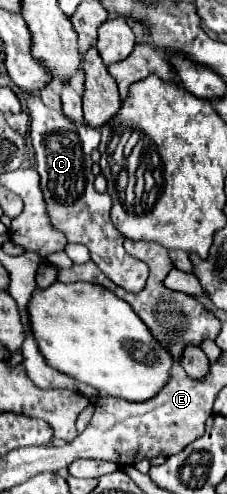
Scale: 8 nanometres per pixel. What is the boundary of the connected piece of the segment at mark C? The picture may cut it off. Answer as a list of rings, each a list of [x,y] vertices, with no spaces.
[[[29,98],[27,106],[31,116],[29,136],[35,148],[37,172],[41,176],[41,190],[53,228],[63,232],[67,236],[67,242],[87,246],[91,252],[91,260],[117,286],[125,288],[127,292],[141,292],[141,288],[147,282],[149,268],[145,262],[131,258],[125,252],[123,248],[125,236],[121,236],[113,228],[109,218],[111,196],[107,192],[95,192],[93,188],[95,176],[91,174],[91,150],[99,146],[99,138],[101,138],[99,130],[67,120],[63,112],[49,110],[41,102],[41,98]]]

